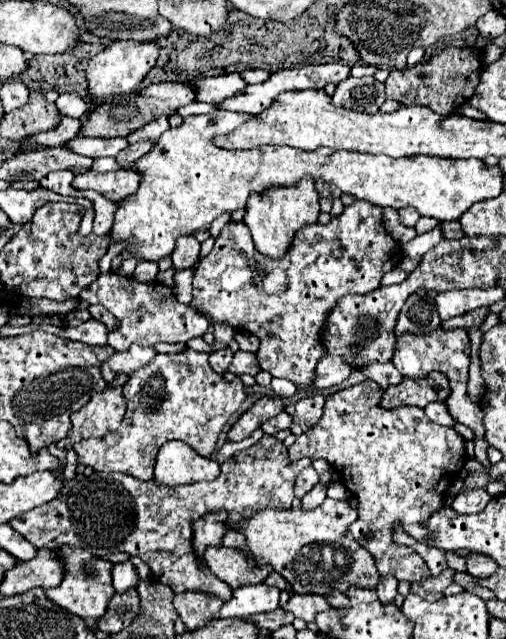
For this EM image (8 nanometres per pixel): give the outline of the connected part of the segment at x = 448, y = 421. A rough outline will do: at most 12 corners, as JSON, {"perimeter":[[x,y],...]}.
{"perimeter":[[438,401],[424,407],[428,419],[452,427],[448,407]]}

